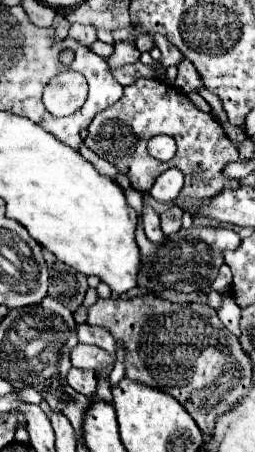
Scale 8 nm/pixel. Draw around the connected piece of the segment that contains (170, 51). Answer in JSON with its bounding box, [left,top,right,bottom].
[153,34,185,66]

